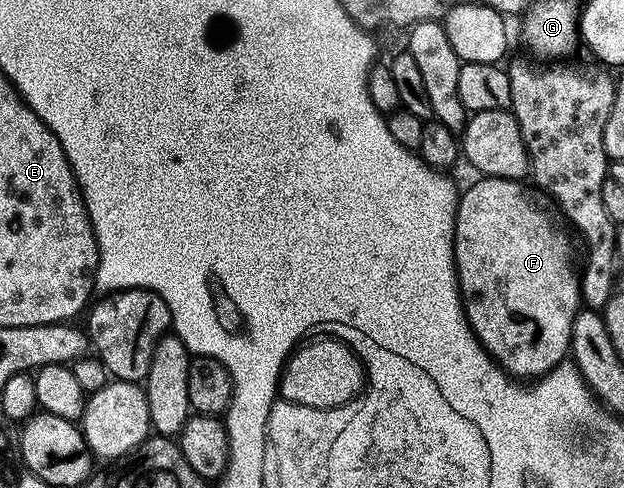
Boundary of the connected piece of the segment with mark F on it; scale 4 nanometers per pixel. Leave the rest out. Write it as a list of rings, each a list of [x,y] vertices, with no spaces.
[[[482,176],[477,180],[479,182],[474,182],[467,190],[461,191],[454,221],[454,267],[458,273],[458,291],[462,293],[462,306],[466,309],[468,324],[474,329],[474,335],[480,340],[480,344],[510,377],[519,380],[537,380],[552,368],[559,366],[561,362],[567,361],[570,353],[572,324],[583,305],[580,270],[579,267],[574,267],[574,246],[566,235],[567,227],[560,221],[559,215],[529,185],[522,186],[526,184],[512,178]]]

